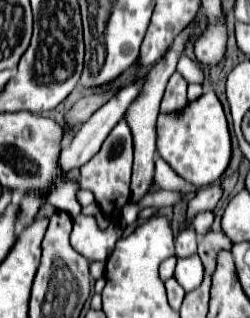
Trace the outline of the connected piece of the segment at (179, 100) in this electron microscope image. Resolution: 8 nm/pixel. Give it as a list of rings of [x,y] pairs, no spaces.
[[[175,71],[167,83],[165,97],[161,101],[161,111],[181,111],[185,103],[187,103],[187,81],[183,79],[181,73]]]

